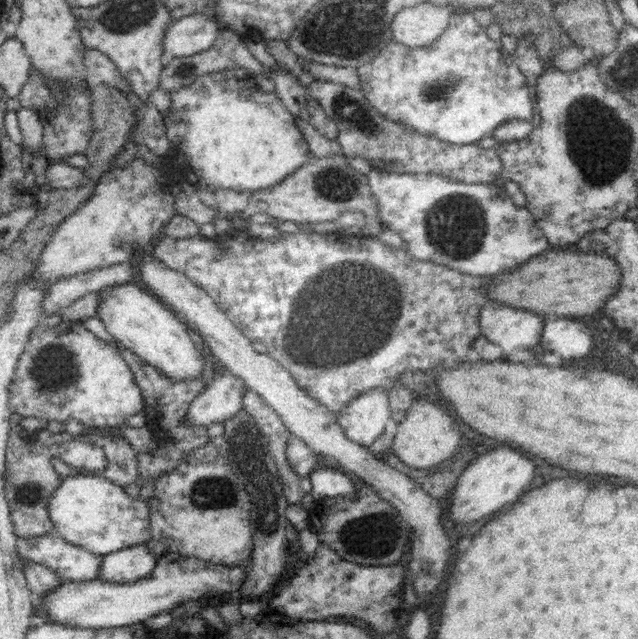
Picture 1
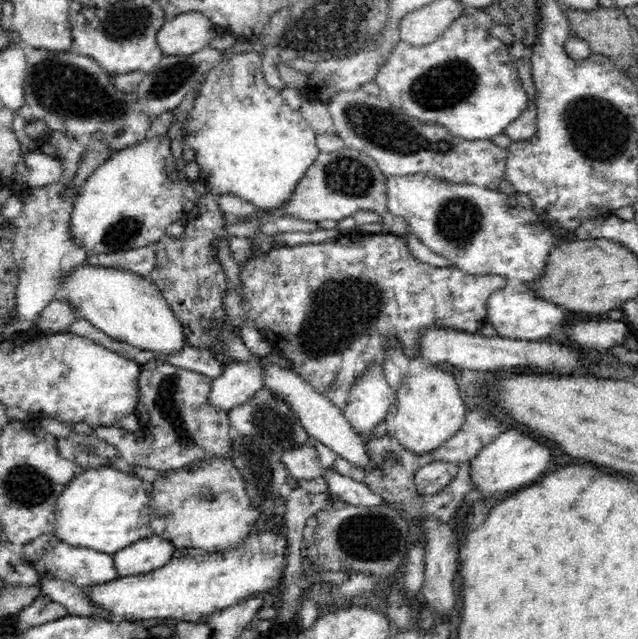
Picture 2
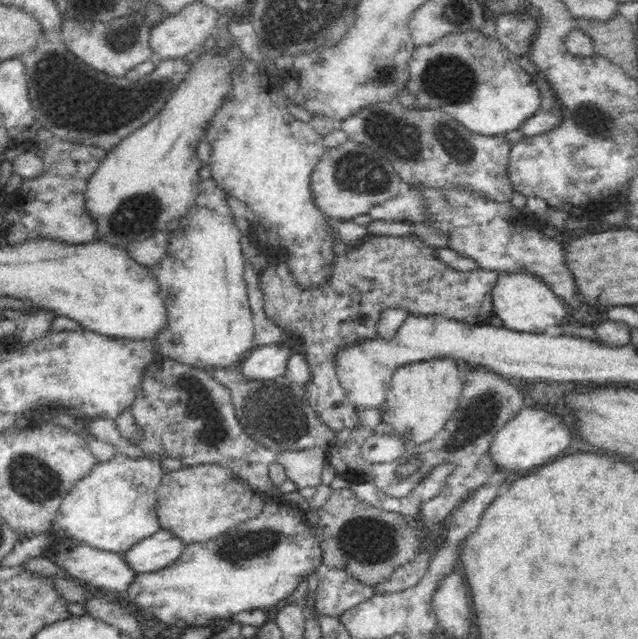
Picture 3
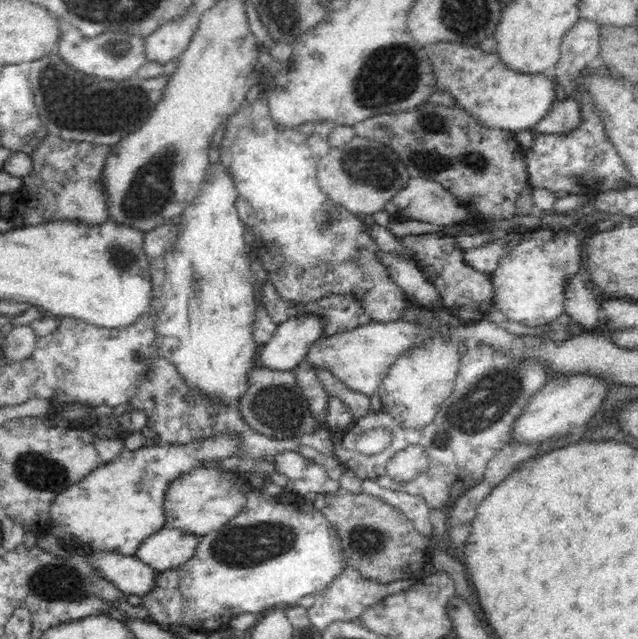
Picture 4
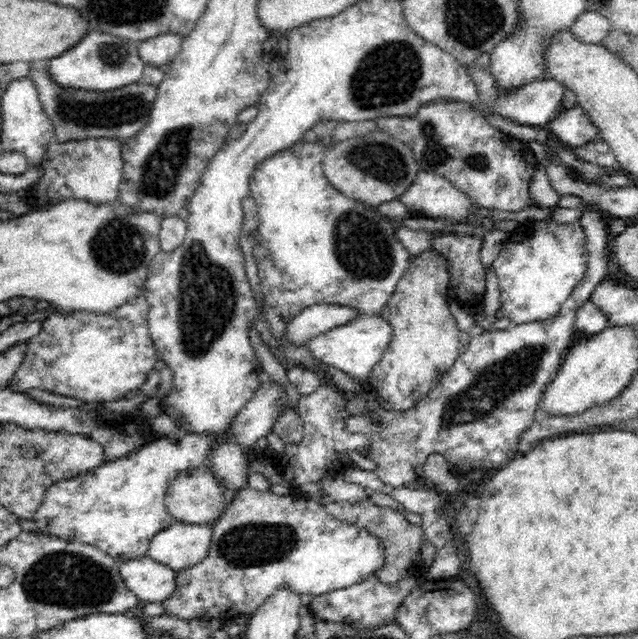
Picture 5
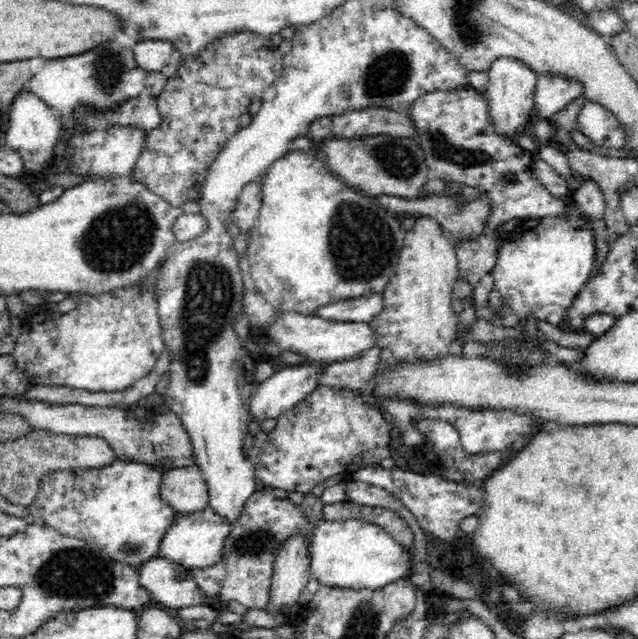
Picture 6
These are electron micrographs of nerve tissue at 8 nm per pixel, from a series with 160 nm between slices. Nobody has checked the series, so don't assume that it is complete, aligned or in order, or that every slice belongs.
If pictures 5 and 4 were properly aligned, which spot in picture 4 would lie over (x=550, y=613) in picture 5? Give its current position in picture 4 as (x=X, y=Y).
(x=550, y=613)

